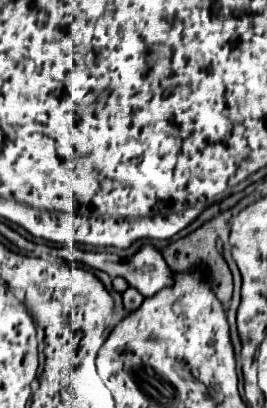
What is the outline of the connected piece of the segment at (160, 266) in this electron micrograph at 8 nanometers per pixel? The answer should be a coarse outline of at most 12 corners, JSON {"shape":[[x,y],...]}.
{"shape":[[150,244],[126,262],[94,252],[94,268],[122,276],[144,298],[174,284]]}

